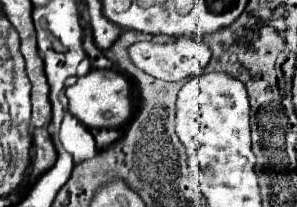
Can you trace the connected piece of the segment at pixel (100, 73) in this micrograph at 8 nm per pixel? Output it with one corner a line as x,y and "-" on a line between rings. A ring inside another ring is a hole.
91,69
87,75
77,77
77,81
67,87
67,99
69,99
67,111
91,129
119,127
133,113
129,79
117,71
111,71
111,69

